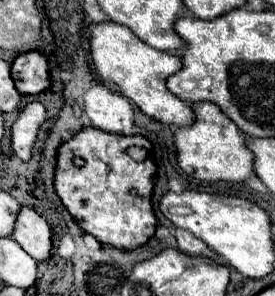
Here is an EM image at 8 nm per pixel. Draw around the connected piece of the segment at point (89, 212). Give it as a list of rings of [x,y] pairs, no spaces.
[[[87,127],[87,129],[81,129],[79,133],[75,133],[69,141],[65,141],[57,149],[55,179],[53,179],[55,193],[59,195],[63,207],[69,211],[69,215],[75,219],[75,223],[81,227],[81,231],[93,235],[99,243],[109,243],[117,249],[135,249],[135,247],[147,243],[155,231],[157,219],[151,209],[155,163],[151,159],[145,159],[143,163],[135,163],[127,155],[127,147],[149,145],[145,141],[147,139],[143,139],[141,135],[117,135],[117,133],[107,133],[107,131]]]

